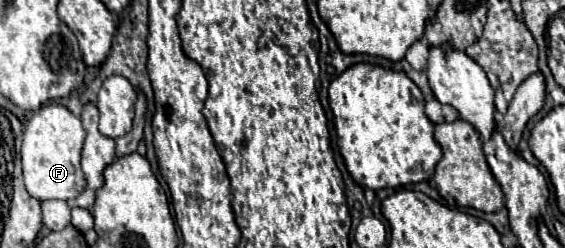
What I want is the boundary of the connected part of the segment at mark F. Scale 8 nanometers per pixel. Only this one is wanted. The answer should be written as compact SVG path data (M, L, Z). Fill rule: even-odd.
M61 104L43 106L39 112L31 116L31 120L25 126L21 162L25 188L33 198L45 202L45 200L71 200L79 196L79 192L85 188L79 164L83 140L85 130L81 126L81 120Z

